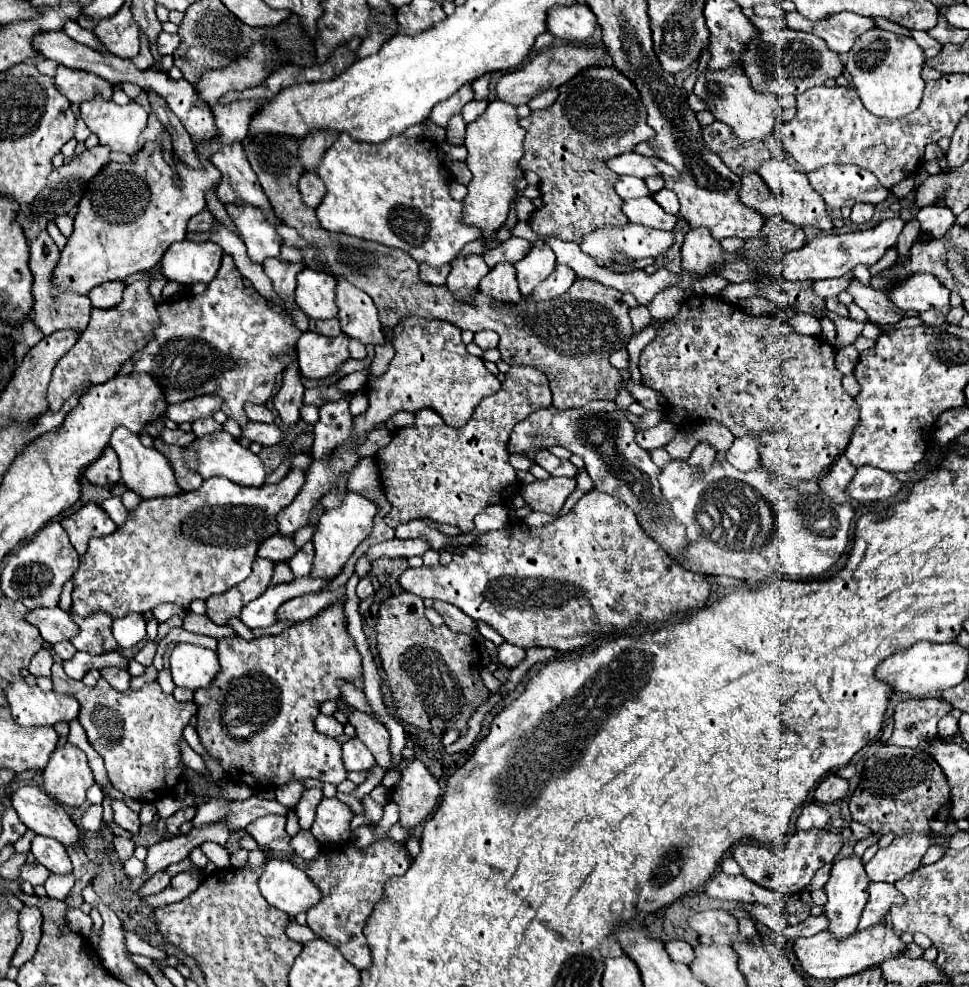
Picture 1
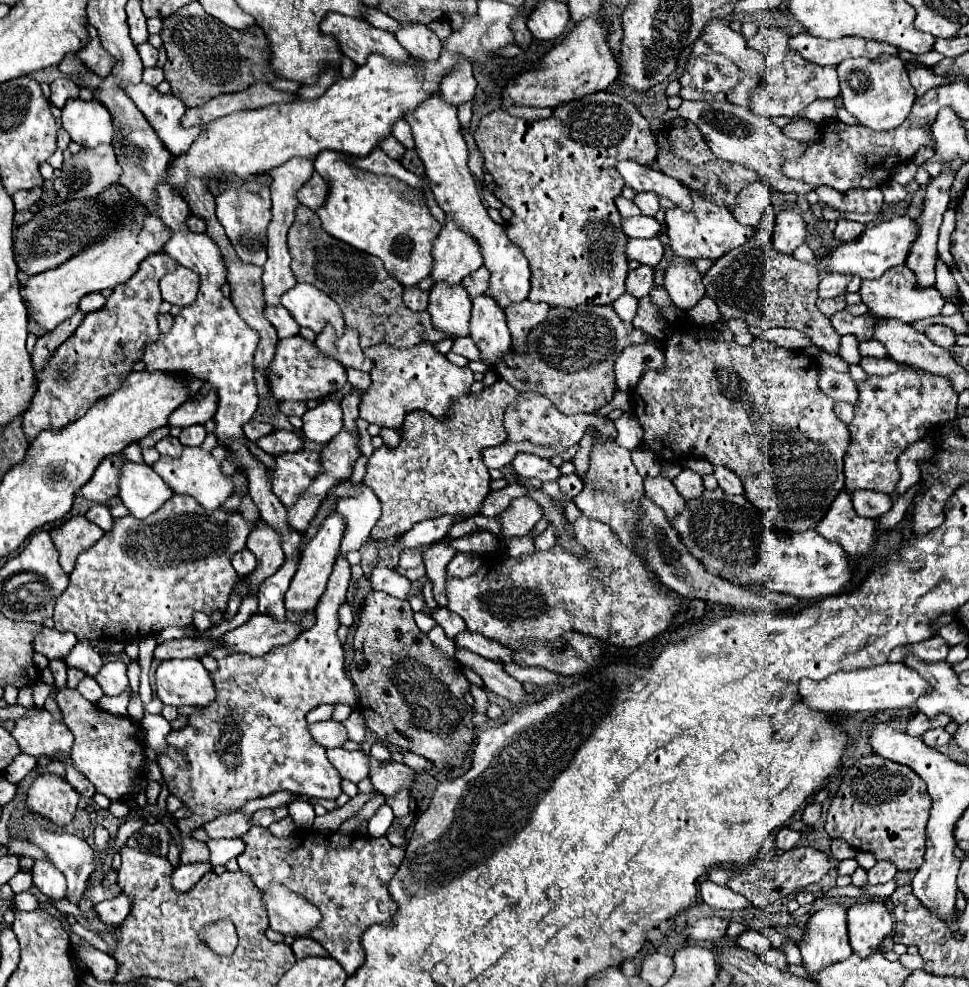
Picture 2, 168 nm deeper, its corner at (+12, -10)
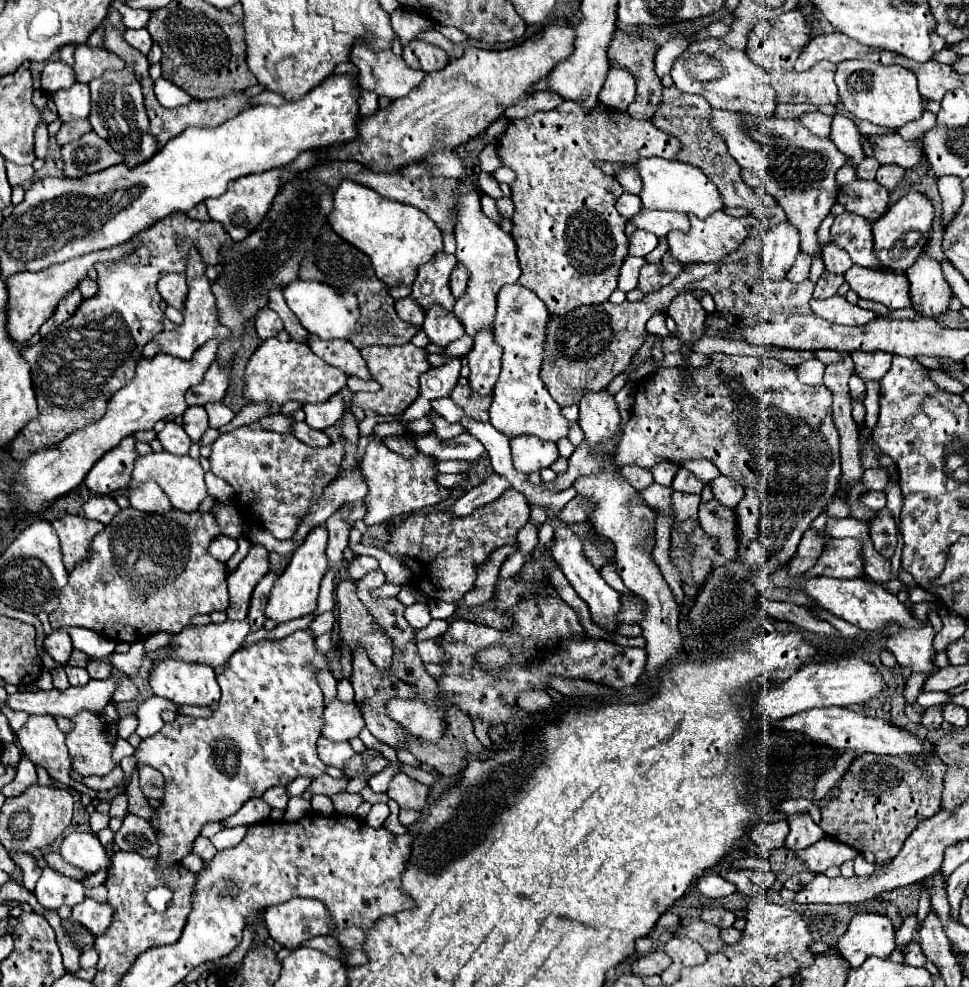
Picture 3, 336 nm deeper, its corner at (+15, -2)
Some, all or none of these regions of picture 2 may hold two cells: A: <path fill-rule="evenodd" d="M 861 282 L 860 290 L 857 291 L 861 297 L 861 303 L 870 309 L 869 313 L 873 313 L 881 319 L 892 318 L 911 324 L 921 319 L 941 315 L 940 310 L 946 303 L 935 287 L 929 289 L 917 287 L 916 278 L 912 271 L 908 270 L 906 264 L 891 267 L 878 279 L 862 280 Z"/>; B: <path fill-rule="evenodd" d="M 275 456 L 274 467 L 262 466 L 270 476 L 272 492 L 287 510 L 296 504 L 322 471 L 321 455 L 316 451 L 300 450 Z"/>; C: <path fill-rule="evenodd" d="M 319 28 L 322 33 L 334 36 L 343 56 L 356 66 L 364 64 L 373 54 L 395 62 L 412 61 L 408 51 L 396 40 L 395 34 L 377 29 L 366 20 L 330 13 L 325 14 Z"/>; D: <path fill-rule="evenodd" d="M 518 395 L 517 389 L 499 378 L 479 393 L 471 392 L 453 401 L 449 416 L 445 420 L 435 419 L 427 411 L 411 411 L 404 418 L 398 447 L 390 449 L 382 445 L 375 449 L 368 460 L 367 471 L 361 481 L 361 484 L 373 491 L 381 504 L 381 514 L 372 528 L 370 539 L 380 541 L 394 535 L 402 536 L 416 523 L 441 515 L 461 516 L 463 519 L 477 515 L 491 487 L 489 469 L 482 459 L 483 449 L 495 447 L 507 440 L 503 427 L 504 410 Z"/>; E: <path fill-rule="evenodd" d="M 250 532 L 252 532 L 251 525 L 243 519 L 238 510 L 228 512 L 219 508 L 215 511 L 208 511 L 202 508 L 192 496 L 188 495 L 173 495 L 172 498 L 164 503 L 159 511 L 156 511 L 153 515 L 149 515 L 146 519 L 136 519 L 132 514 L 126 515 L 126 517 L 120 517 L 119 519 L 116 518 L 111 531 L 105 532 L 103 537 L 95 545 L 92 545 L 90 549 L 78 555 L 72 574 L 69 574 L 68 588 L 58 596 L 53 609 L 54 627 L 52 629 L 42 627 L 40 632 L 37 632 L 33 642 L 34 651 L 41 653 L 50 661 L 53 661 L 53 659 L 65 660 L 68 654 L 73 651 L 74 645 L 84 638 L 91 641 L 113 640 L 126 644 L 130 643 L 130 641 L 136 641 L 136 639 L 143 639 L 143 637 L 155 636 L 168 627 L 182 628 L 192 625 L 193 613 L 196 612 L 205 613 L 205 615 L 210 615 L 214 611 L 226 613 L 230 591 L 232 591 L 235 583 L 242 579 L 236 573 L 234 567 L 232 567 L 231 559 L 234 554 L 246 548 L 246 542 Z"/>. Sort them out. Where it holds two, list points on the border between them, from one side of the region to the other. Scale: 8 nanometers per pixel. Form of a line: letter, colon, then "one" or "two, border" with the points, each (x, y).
A: one
B: one
C: one
D: one
E: two, border (52, 628), (71, 632), (78, 640)

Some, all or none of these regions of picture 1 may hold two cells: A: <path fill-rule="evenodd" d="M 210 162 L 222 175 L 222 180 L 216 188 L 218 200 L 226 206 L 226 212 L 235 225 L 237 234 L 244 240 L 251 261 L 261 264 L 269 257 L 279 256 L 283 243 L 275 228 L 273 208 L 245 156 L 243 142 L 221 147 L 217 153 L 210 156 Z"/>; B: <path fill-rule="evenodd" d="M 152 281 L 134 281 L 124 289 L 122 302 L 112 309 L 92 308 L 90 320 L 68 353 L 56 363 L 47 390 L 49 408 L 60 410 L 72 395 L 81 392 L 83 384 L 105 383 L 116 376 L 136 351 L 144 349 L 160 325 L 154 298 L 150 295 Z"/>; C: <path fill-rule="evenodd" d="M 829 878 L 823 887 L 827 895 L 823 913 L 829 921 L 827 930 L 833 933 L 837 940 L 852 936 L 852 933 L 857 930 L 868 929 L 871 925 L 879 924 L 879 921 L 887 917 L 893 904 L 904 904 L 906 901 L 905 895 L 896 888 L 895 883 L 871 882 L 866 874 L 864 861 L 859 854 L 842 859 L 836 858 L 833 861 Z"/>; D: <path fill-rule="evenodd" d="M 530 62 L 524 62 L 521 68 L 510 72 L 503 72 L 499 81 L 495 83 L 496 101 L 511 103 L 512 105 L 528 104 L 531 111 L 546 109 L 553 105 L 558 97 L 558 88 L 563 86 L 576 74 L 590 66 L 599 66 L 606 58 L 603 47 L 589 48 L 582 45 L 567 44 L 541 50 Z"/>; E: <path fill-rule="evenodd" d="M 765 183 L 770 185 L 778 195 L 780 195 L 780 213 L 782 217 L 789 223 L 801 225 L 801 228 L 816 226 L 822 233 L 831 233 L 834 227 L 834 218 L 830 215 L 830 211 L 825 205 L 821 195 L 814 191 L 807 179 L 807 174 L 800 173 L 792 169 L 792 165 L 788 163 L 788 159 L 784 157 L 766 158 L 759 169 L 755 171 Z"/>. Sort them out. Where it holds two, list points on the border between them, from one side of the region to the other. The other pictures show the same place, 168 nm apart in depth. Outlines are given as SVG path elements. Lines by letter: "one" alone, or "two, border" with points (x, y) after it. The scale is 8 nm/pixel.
A: two, border (225, 205), (228, 203), (250, 204), (256, 206), (264, 215), (272, 215)
B: one
C: two, border (870, 881), (867, 889), (867, 900), (861, 910), (856, 926), (857, 929)
D: two, border (557, 89), (554, 87), (545, 88), (527, 103)
E: one

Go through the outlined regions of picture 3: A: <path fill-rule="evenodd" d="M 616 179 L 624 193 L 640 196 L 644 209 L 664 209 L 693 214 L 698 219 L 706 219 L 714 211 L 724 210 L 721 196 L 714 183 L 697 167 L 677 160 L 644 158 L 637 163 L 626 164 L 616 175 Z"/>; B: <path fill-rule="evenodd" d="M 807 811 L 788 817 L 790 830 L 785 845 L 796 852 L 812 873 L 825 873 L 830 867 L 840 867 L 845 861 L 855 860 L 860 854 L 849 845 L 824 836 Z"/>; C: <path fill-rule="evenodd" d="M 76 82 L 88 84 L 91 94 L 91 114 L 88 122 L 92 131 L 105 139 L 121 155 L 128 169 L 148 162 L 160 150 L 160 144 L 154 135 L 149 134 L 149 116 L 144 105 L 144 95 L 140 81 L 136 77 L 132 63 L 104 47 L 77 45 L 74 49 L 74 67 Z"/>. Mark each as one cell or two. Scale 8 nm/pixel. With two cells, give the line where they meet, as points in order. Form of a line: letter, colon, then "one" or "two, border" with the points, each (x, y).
A: two, border (634, 164), (633, 167), (642, 182), (640, 195)
B: two, border (824, 837), (810, 845), (796, 852)
C: two, border (125, 63), (122, 67), (116, 69), (106, 69), (88, 84)

